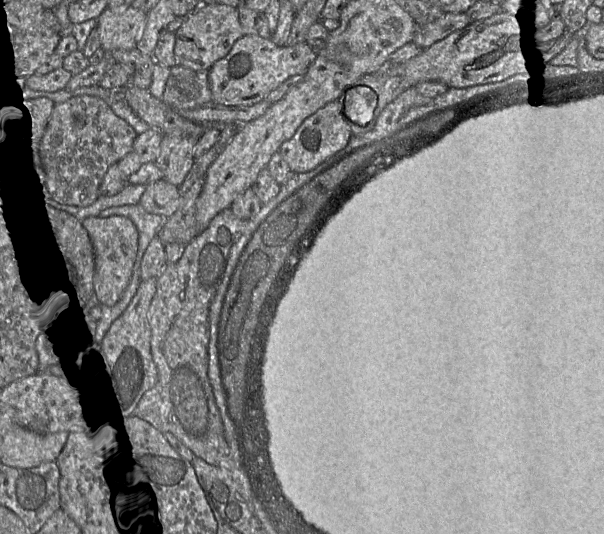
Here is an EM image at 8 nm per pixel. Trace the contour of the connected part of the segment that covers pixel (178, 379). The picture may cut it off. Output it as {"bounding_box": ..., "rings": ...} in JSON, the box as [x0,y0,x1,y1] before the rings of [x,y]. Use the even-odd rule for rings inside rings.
{"bounding_box":[134,167,317,470],"rings":[[[317,167],[297,173],[290,170],[285,183],[280,186],[278,194],[268,203],[262,205],[259,212],[250,220],[241,220],[231,208],[226,208],[215,215],[207,228],[185,245],[180,259],[174,264],[167,264],[157,278],[156,291],[148,309],[148,322],[151,331],[150,349],[158,380],[138,401],[134,416],[147,422],[161,433],[170,433],[195,457],[210,465],[228,470],[242,470],[240,454],[233,424],[226,409],[225,396],[217,366],[217,384],[220,386],[223,406],[218,406],[208,378],[208,343],[209,343],[209,309],[214,299],[223,299],[238,258],[260,222],[282,200],[303,183],[317,175]]]}

